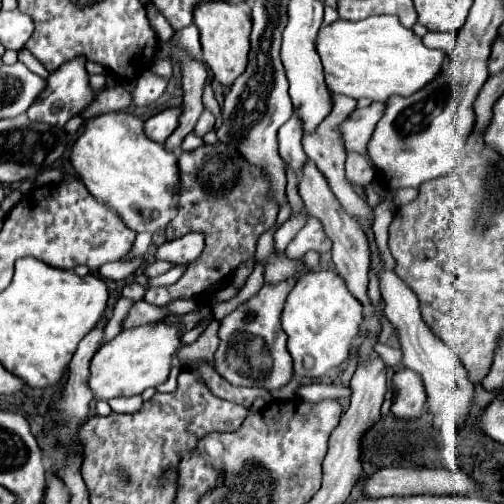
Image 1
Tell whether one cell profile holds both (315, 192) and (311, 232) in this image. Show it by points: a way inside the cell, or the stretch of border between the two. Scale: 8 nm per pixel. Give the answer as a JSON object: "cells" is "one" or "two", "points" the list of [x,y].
{"cells":"two","points":[[304,213],[310,214],[311,216],[318,218],[323,223],[323,228],[325,229],[327,236],[331,239],[332,242],[332,248],[329,255]]}

